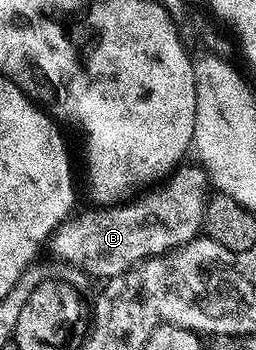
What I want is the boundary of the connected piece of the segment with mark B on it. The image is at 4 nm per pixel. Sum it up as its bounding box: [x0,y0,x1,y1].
[49,166,209,281]

